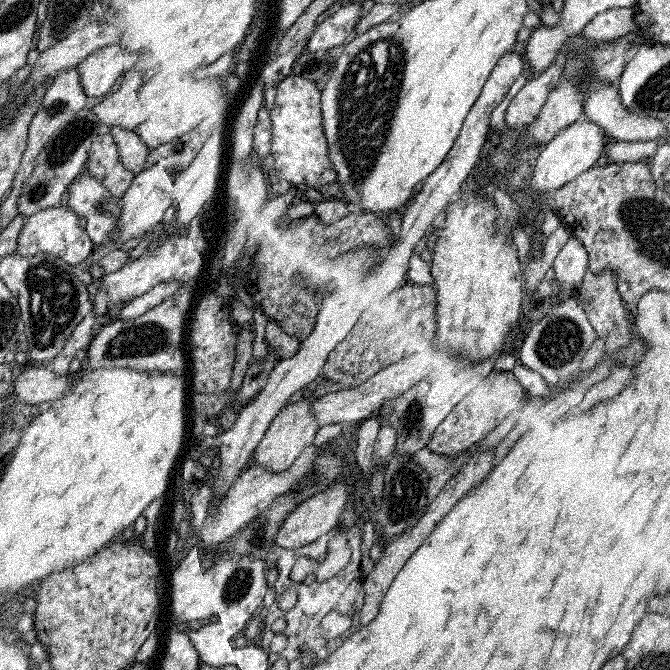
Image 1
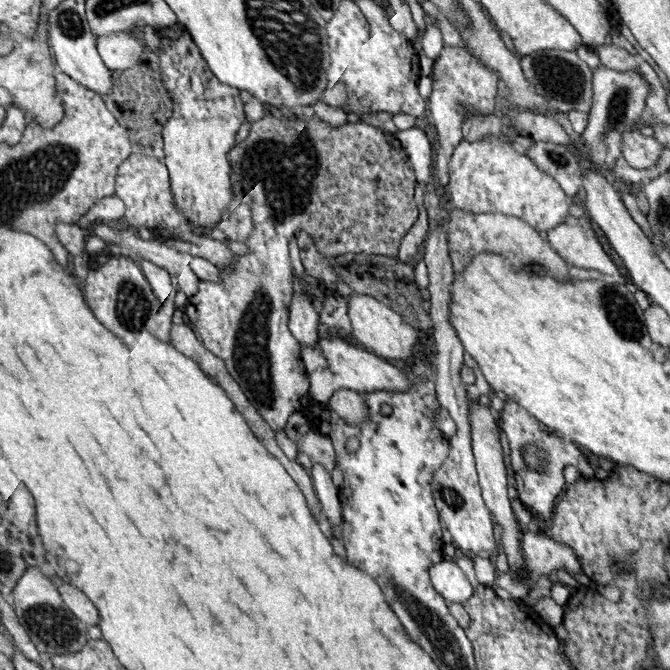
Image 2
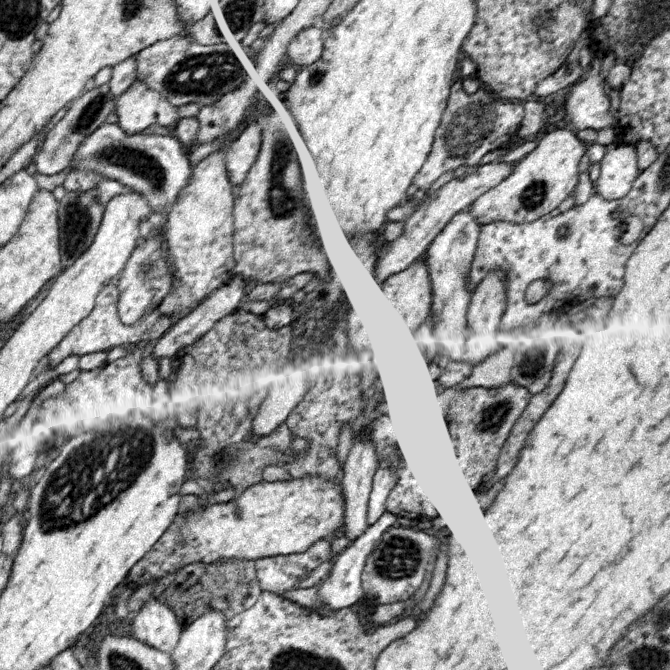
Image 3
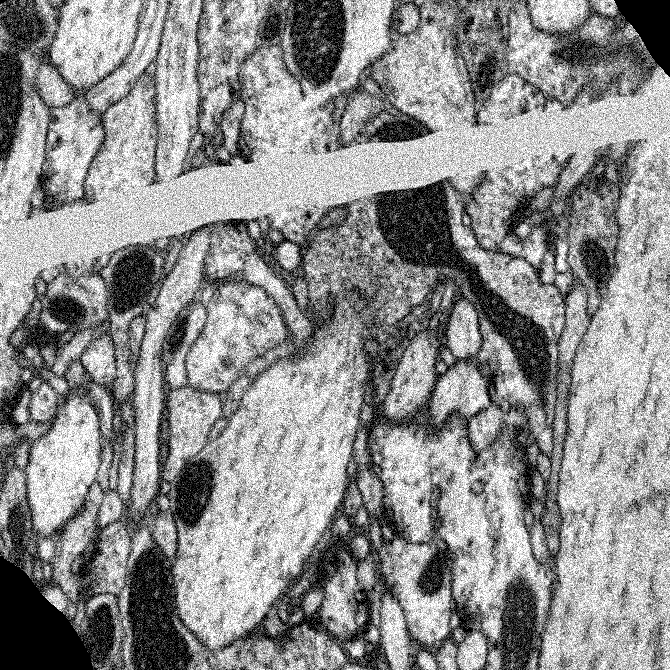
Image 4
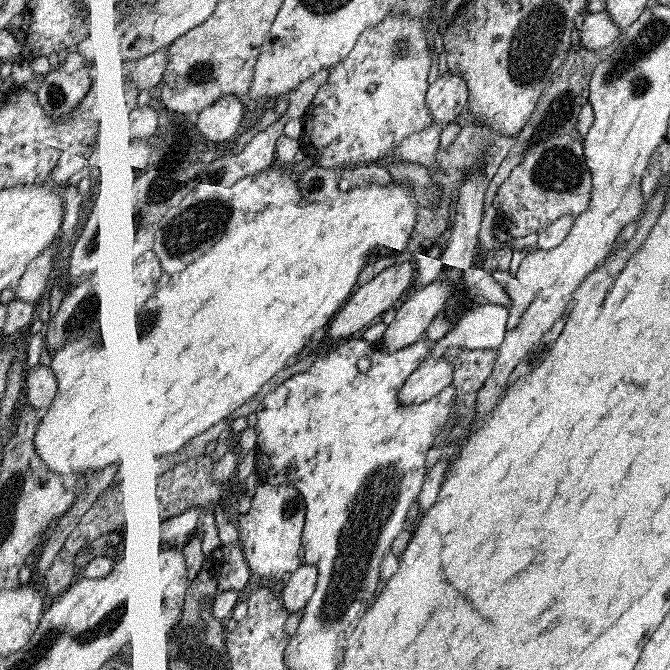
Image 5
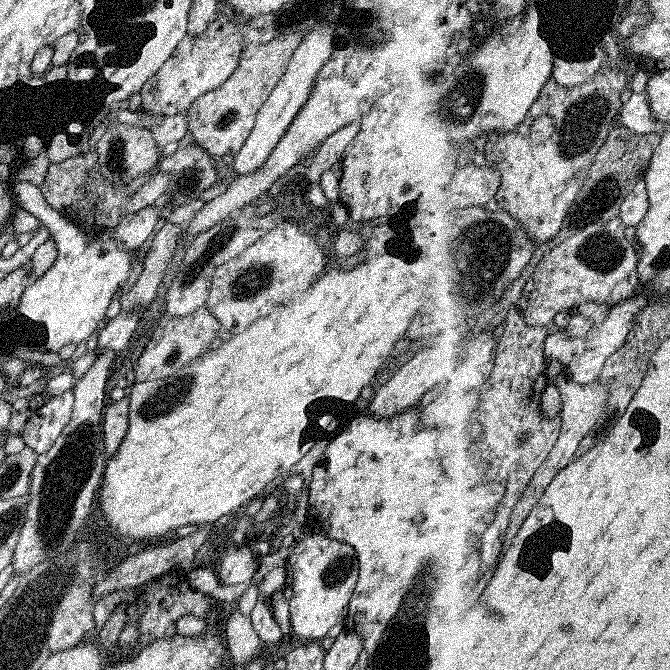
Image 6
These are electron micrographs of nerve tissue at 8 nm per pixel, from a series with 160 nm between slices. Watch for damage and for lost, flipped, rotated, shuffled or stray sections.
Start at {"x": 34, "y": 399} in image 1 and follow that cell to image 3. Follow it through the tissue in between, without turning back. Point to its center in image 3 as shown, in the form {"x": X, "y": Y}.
{"x": 304, "y": 49}

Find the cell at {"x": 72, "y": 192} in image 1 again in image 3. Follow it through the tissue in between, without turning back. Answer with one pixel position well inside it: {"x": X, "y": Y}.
{"x": 155, "y": 164}

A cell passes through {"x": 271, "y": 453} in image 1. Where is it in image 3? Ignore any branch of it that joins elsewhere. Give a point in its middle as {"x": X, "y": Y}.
{"x": 404, "y": 300}

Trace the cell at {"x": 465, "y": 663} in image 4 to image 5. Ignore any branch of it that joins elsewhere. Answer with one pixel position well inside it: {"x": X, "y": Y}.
{"x": 294, "y": 596}

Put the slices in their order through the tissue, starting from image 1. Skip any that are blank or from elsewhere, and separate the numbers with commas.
1, 3, 2, 4, 6, 5

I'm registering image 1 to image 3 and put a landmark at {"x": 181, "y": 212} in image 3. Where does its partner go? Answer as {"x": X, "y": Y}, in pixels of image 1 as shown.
{"x": 180, "y": 231}

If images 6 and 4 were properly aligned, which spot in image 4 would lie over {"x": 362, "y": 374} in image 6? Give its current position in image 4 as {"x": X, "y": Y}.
{"x": 375, "y": 370}

